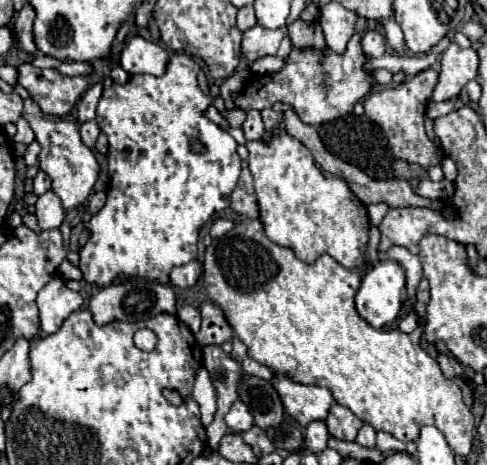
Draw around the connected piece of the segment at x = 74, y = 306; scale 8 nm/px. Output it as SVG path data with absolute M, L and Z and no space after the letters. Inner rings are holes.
M54 276L40 292L38 292L38 308L40 308L40 328L46 334L56 332L62 322L82 306L82 296L66 286L66 280Z

